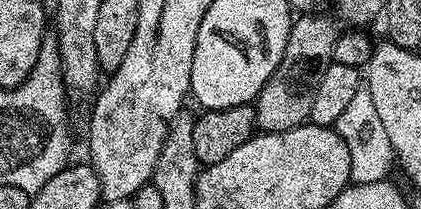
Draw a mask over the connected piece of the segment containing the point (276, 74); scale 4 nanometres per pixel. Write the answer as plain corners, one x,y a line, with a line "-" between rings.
298,16
293,19
284,56
253,103
254,120
259,131
267,134
288,132
310,122
316,87
334,61
334,45
340,33
339,27
334,27
326,18
318,17
322,16

